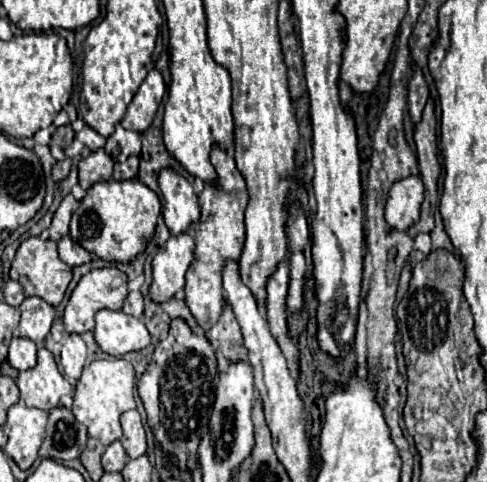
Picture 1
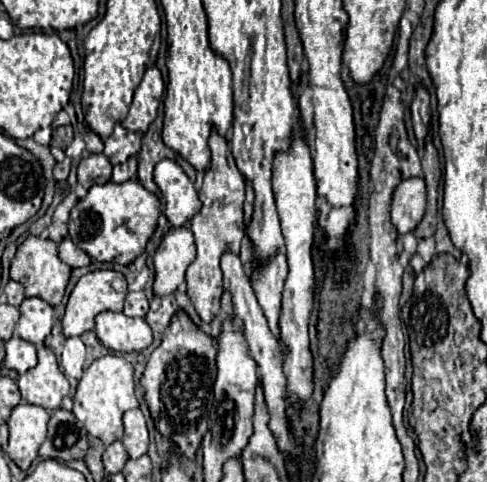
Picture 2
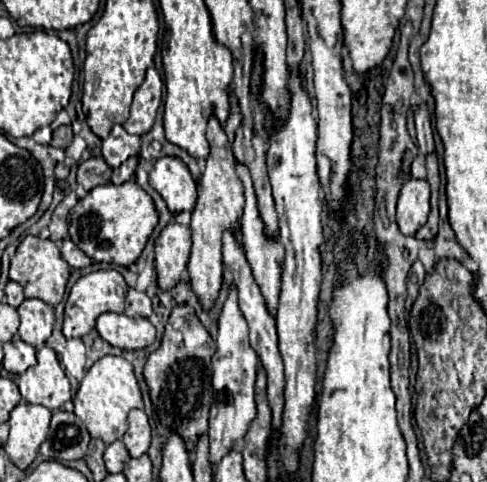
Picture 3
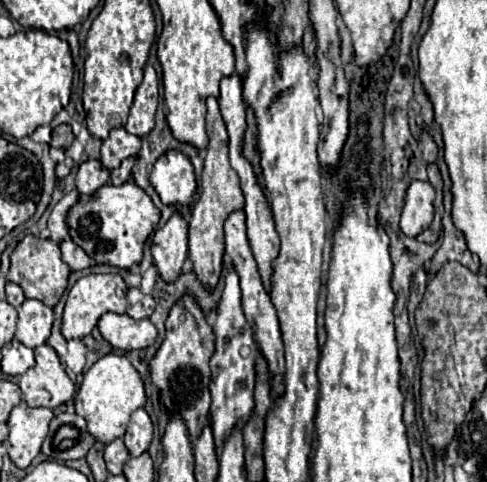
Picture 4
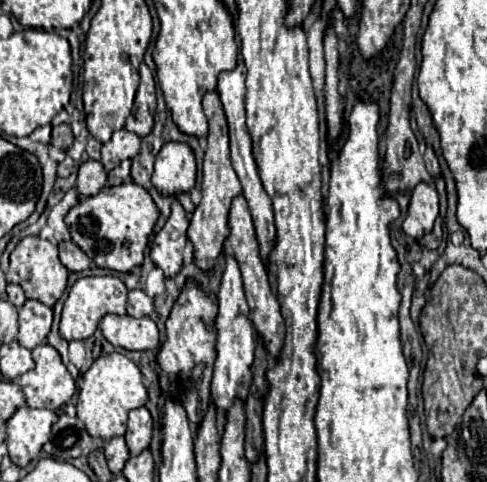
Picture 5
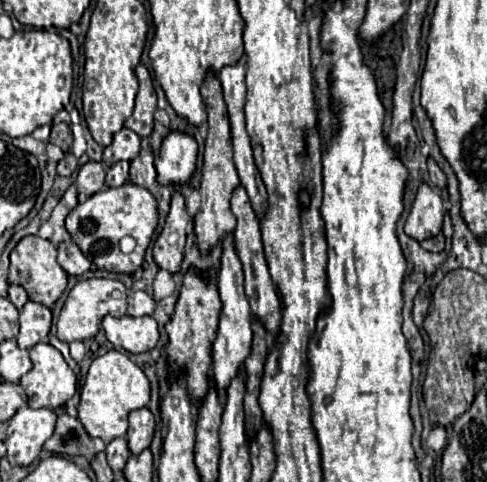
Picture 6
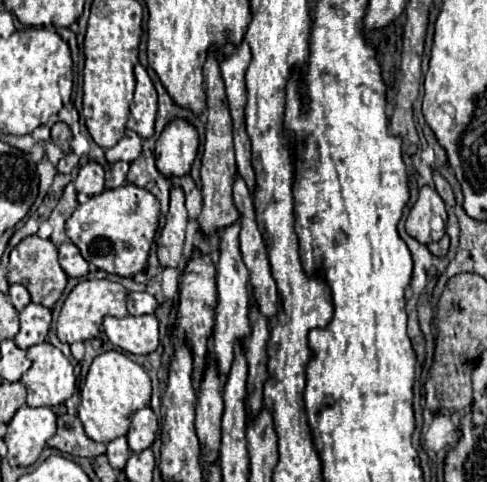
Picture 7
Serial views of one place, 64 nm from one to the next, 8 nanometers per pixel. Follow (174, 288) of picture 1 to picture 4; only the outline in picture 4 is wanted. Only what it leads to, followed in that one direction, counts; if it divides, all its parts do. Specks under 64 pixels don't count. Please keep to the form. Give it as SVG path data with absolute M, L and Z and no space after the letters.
M176 212L172 218L156 230L152 240L154 266L164 282L174 282L180 276L182 264L188 256L188 222Z

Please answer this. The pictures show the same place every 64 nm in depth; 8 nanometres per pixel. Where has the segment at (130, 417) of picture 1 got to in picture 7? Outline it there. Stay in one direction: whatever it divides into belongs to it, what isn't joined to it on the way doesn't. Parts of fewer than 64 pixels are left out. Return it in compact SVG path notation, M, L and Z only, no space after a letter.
M148 406L142 408L142 410L138 410L132 416L132 424L130 424L130 430L126 434L130 450L138 454L138 452L150 448L150 444L154 442L156 430L158 430L158 418L156 418L156 414Z

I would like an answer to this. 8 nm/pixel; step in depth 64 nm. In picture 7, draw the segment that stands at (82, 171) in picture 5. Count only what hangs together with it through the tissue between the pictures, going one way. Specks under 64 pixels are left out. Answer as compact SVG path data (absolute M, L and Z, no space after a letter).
M86 162L74 180L74 186L78 192L84 192L88 196L96 196L104 190L104 168L98 162Z

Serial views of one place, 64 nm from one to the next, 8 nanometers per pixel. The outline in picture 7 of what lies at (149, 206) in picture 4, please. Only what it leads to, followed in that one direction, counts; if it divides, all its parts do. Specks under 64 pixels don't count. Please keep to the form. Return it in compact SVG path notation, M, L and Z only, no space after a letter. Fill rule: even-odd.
M124 184L114 190L106 188L86 204L80 204L66 220L66 234L92 266L118 276L134 276L146 266L150 242L154 242L158 228L158 214L160 202L156 196L134 184ZM124 242L130 242L132 248L124 250Z

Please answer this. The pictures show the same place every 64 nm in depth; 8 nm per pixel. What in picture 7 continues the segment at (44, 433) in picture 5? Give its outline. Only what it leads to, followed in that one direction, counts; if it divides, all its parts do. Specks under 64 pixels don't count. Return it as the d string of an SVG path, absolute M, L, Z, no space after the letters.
M22 406L8 422L8 434L4 436L10 466L32 466L54 432L56 414L50 408Z

